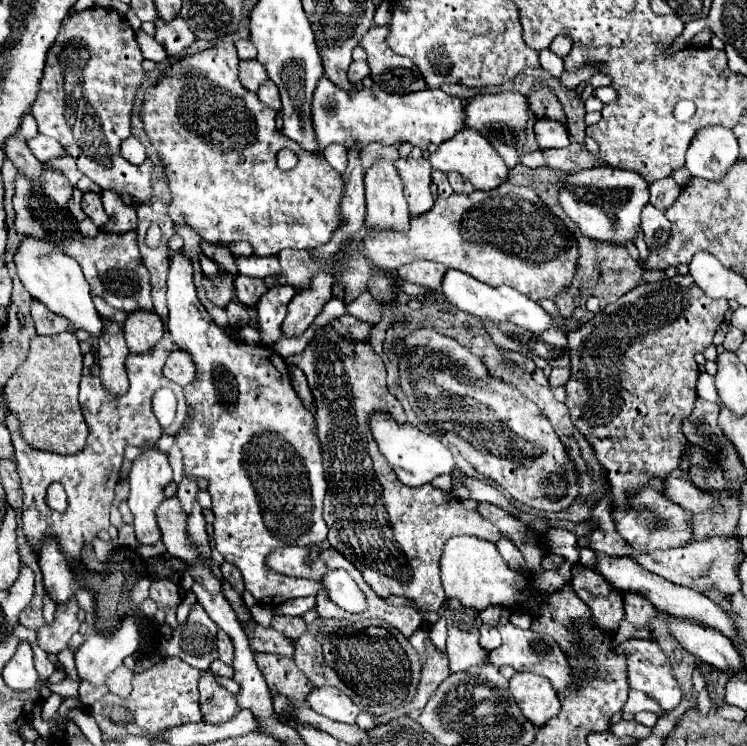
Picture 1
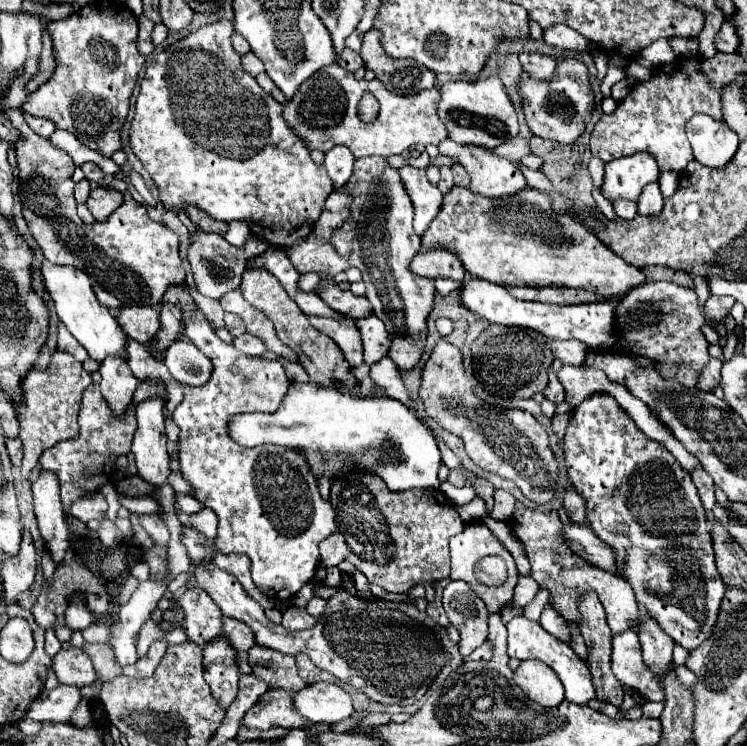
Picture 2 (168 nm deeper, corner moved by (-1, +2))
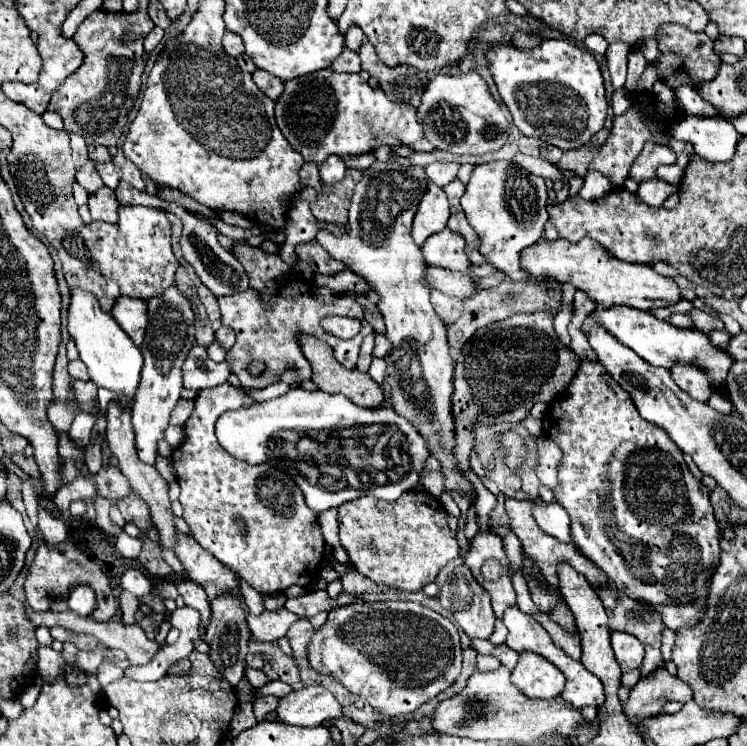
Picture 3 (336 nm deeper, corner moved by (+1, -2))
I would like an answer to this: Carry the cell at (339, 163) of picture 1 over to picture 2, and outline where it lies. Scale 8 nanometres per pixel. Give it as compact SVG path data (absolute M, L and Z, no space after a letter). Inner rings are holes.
M335 146L325 154L325 170L331 176L331 180L335 182L335 188L345 186L351 172L353 172L353 154L351 150L347 150L345 146Z

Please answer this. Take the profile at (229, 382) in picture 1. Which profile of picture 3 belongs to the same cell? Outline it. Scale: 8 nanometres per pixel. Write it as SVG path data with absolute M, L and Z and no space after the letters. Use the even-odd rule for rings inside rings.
M229 382L201 390L195 410L183 426L185 440L173 450L171 462L181 486L179 502L185 510L183 518L193 538L251 588L267 594L281 592L293 584L309 584L315 576L315 568L309 568L309 562L321 560L325 540L317 516L307 508L303 492L293 480L281 480L287 476L269 464L253 466L221 450L213 432L215 420L227 410L253 402L253 398ZM235 516L245 518L245 534L239 530Z

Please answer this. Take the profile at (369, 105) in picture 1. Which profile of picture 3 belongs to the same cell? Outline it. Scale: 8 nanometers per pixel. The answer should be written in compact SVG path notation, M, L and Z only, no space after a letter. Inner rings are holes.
M331 68L287 80L283 94L275 102L275 120L287 142L307 162L317 164L331 154L359 156L383 144L411 146L425 138L415 108L389 102L381 88L371 90L359 74L337 74Z

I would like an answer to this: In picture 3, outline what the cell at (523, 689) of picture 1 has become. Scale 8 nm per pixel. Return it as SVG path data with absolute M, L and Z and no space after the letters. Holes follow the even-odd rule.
M521 652L515 670L511 672L511 682L529 698L555 698L561 694L565 684L565 674L551 664L547 658Z

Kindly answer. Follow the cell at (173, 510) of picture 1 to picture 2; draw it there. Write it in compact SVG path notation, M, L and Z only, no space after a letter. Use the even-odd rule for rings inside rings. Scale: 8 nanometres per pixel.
M117 494L119 504L125 506L133 514L161 514L161 504L153 496L137 496L137 498L127 498Z

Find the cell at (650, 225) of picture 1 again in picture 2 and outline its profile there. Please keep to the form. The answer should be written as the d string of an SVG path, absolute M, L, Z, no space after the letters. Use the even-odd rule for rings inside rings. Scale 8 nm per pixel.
M653 182L651 186L647 186L637 202L637 212L641 216L659 216L663 210L663 196L659 192L659 184Z

